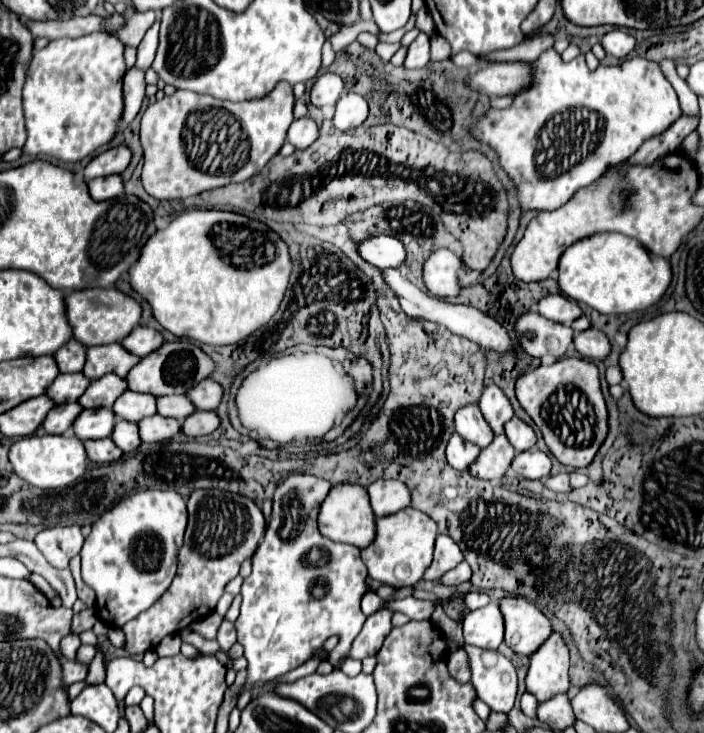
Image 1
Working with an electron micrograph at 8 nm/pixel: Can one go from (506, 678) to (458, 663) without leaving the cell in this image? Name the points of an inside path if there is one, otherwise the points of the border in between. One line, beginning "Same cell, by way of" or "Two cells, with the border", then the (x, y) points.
Two cells, with the border (464, 647), (466, 649), (467, 655), (469, 656), (469, 663), (471, 668), (471, 681)

